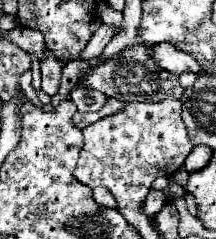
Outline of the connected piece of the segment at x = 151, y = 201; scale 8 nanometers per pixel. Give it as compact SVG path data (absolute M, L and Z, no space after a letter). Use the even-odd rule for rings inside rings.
M150 190L140 210L146 212L148 216L154 216L162 206L164 206L164 194L160 194L160 192L156 192L156 190Z

